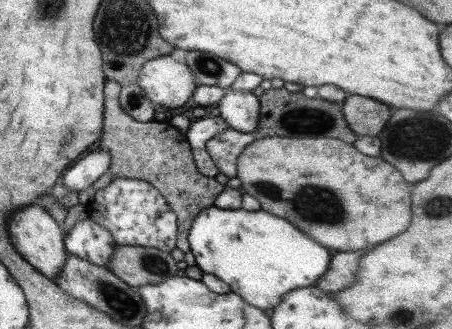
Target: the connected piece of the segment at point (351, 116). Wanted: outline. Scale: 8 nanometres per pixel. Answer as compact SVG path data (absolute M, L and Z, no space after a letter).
M346 95L341 112L349 130L357 136L378 136L392 108L365 96Z

